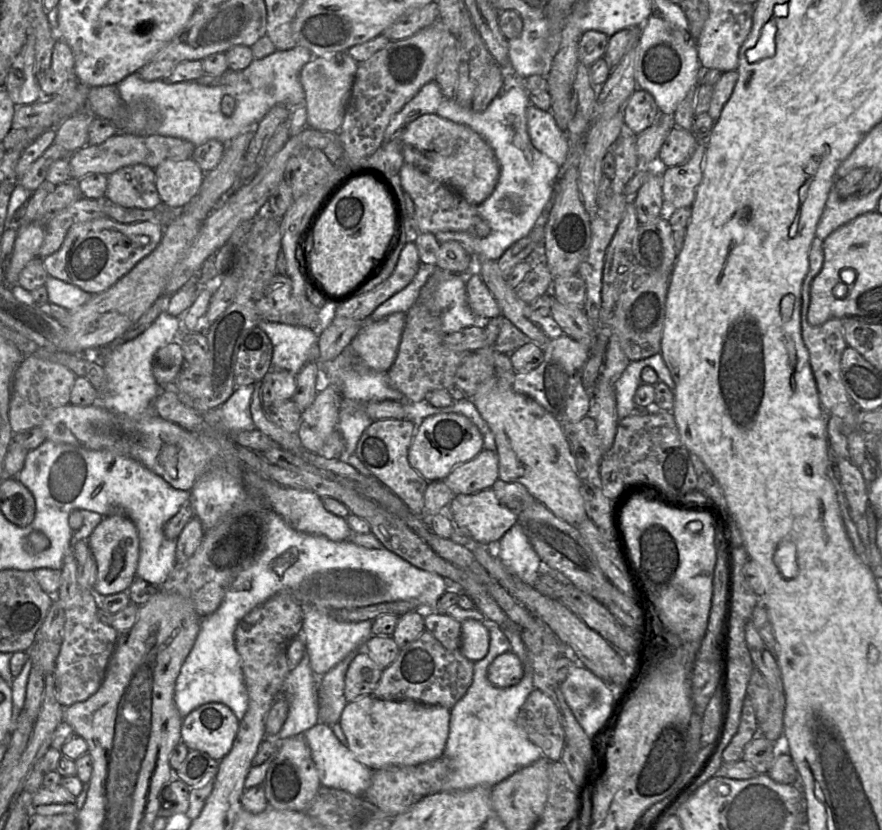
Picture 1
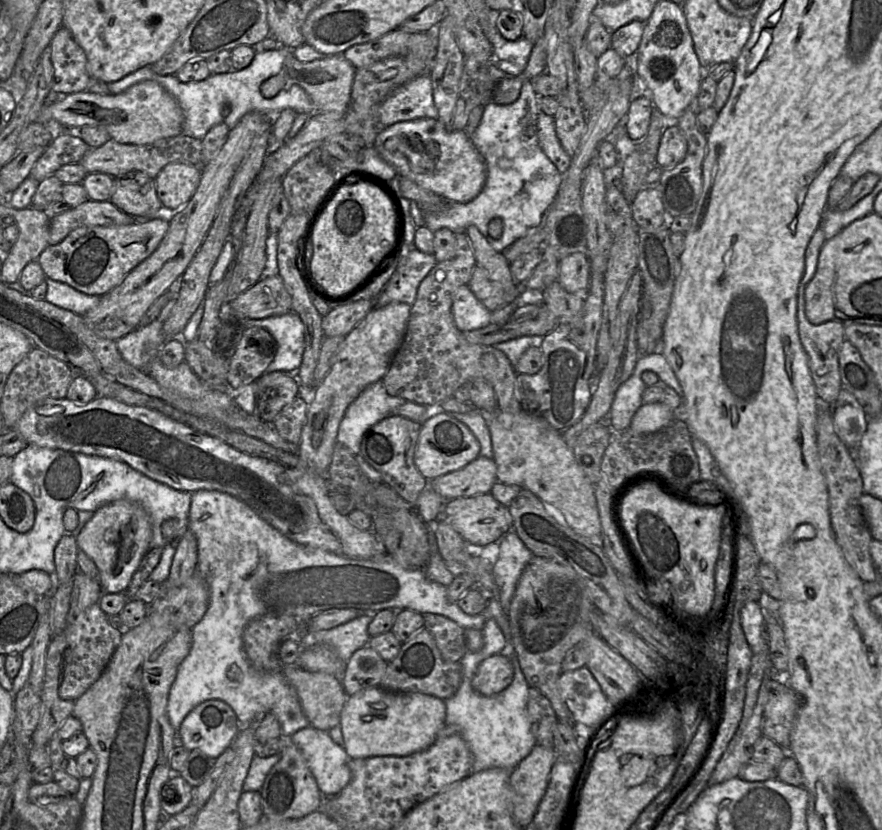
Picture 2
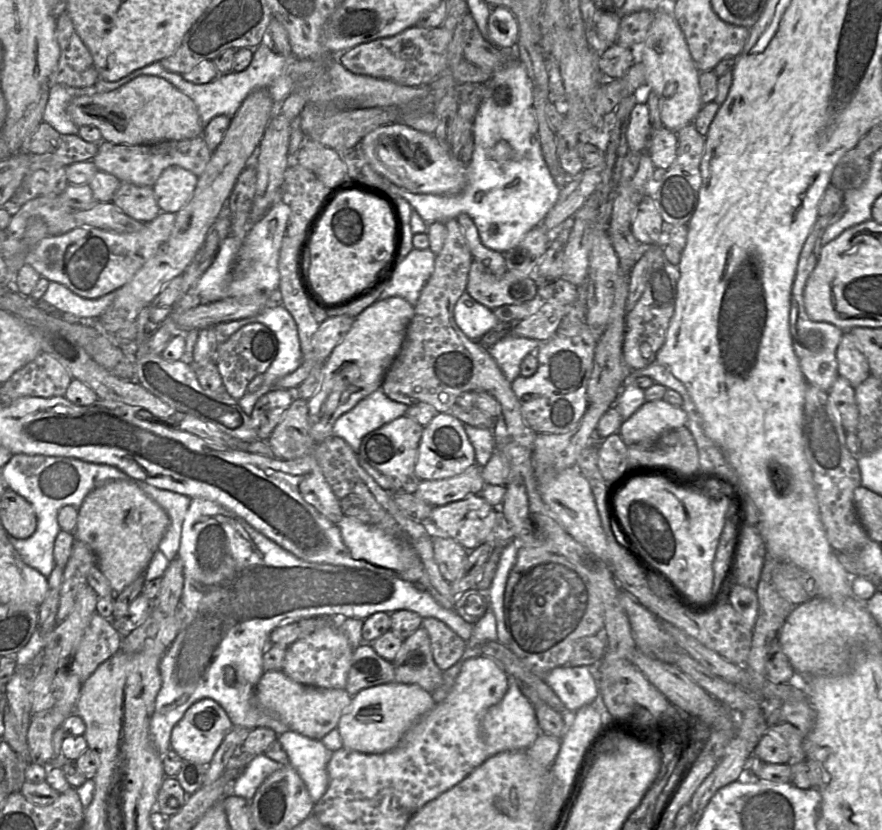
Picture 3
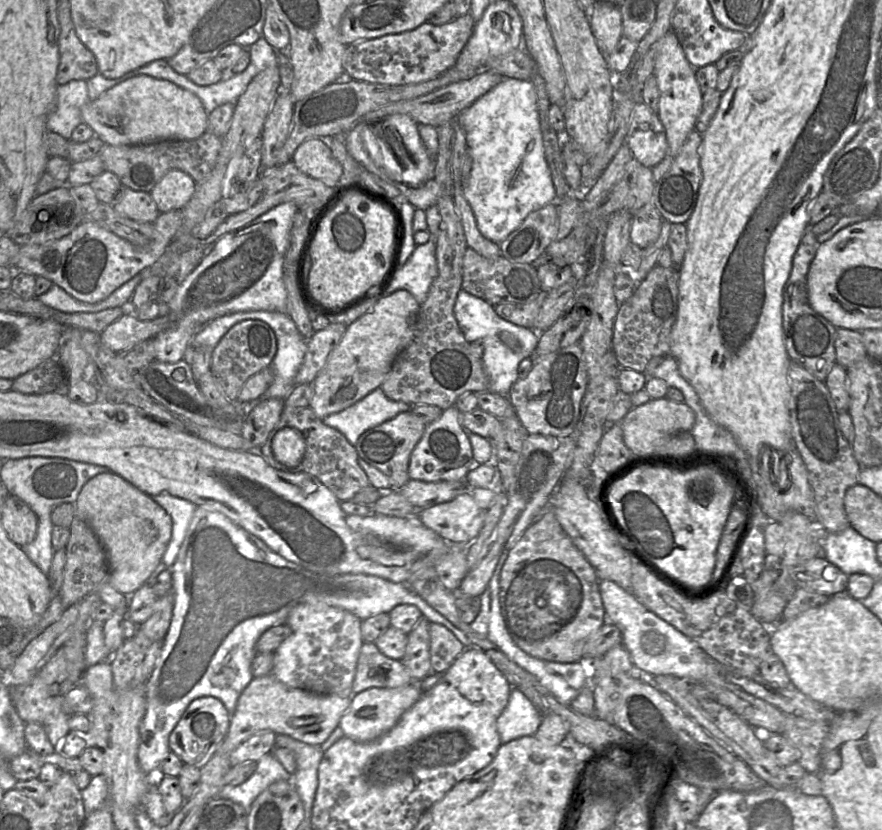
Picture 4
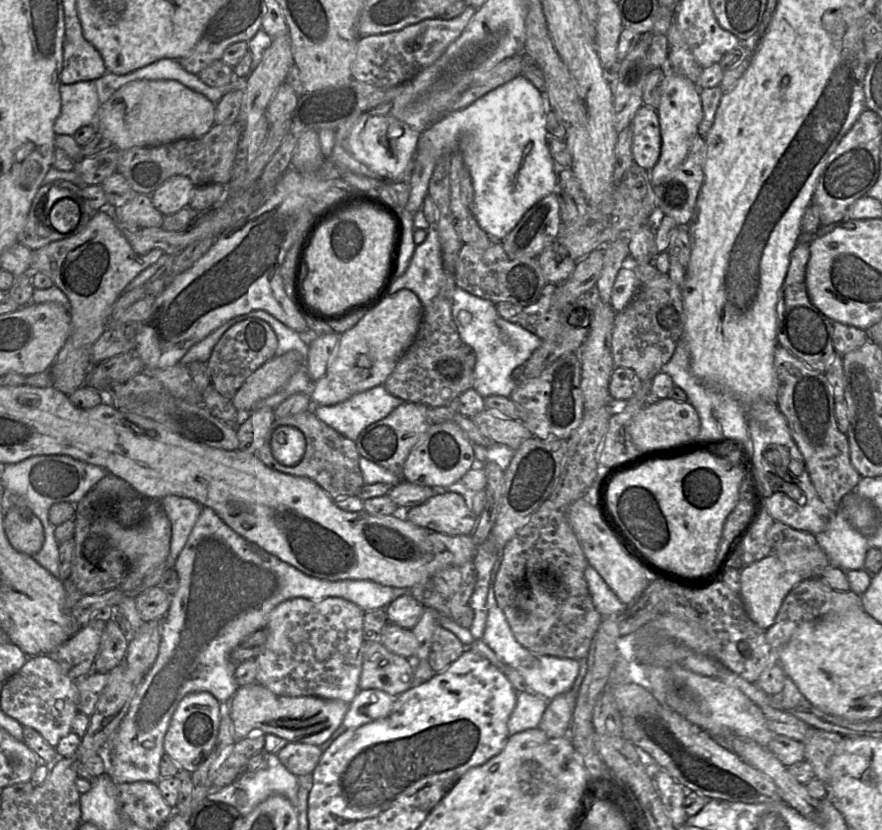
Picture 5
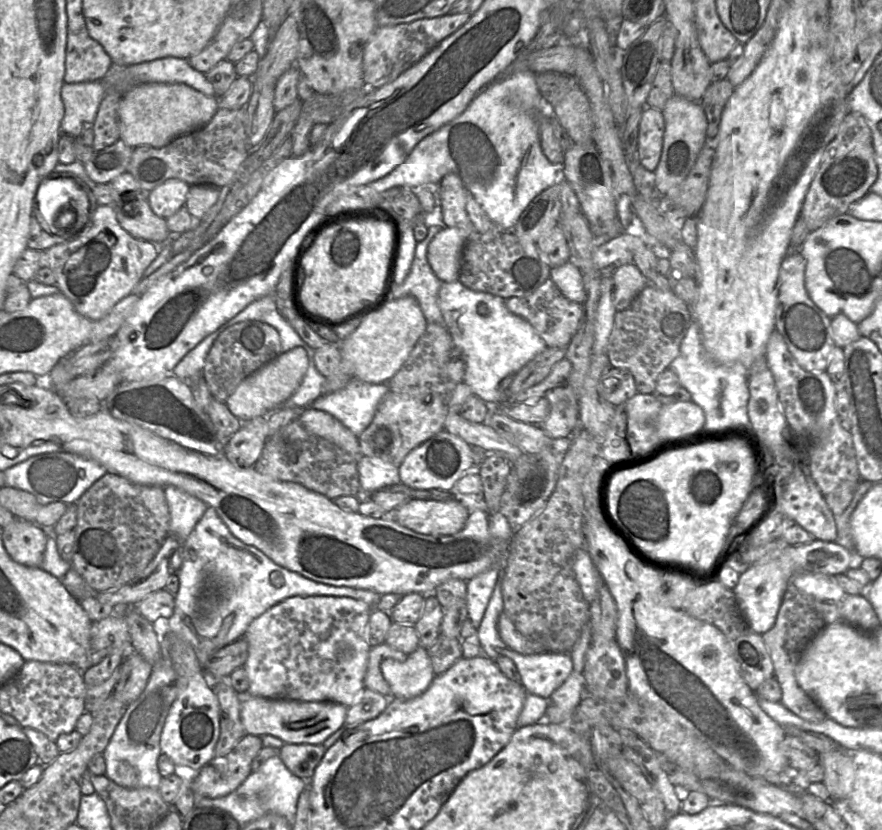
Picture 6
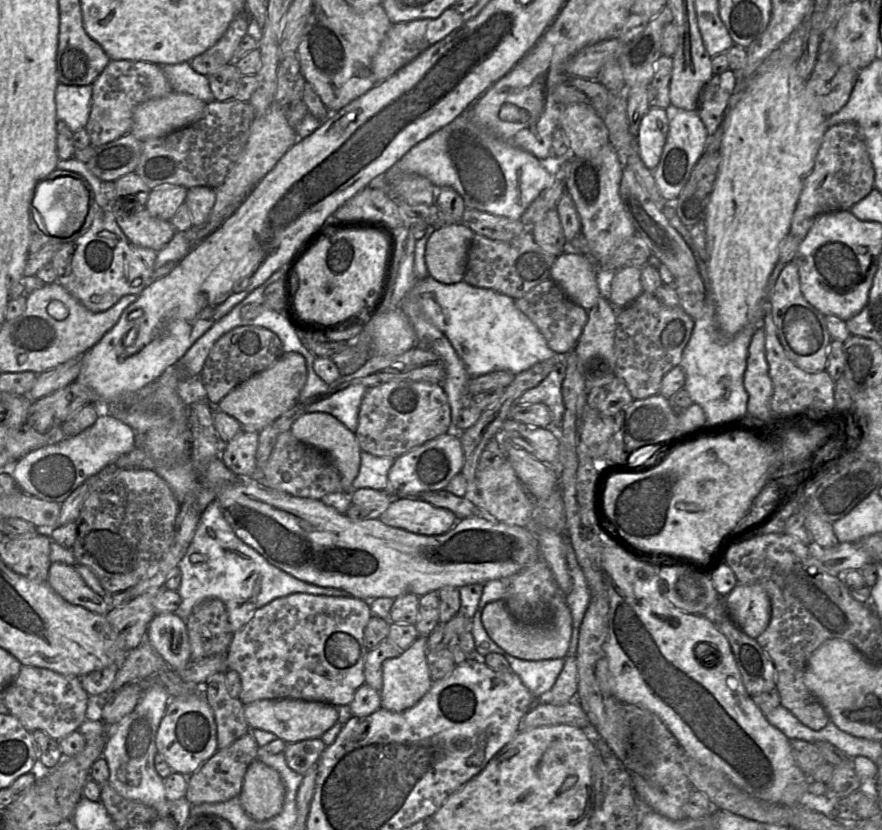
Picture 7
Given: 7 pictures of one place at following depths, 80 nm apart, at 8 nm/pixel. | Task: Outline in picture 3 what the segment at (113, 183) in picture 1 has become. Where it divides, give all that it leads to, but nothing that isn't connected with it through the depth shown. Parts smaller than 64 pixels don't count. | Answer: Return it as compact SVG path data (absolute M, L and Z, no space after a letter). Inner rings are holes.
M121 182L112 203L124 214L143 223L152 221L161 212L153 187L128 182Z

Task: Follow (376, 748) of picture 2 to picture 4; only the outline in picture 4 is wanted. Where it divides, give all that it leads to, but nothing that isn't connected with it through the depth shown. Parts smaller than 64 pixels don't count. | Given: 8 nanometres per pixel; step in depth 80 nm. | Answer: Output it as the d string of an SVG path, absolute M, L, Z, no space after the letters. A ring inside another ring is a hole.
M416 683L398 688L370 688L355 693L351 697L349 709L339 722L339 727L345 737L355 742L374 741L391 730L401 716L418 701L421 694L422 691Z

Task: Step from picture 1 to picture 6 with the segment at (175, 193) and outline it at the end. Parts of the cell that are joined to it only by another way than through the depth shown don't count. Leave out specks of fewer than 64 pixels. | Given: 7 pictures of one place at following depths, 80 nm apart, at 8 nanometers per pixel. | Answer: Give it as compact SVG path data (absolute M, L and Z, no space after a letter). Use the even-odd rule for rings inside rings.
M169 179L147 193L147 201L152 211L167 219L186 203L190 185L179 179Z

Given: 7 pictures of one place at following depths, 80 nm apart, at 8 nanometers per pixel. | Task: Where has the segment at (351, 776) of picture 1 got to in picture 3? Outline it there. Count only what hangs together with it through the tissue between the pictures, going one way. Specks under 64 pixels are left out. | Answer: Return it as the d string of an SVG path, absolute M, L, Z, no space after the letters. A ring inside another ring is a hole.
M287 731L279 735L277 740L285 749L289 763L305 783L312 801L317 803L327 790L327 764L333 752L321 740L295 731Z

